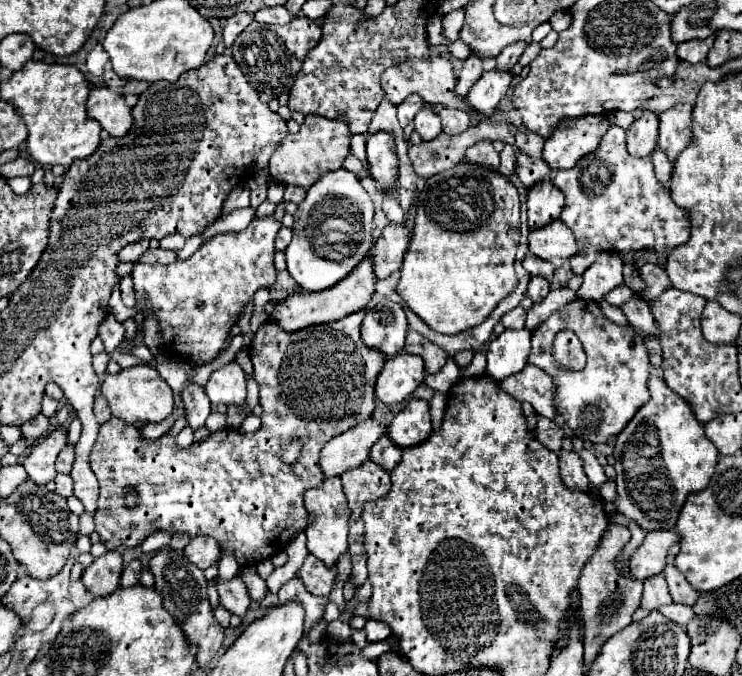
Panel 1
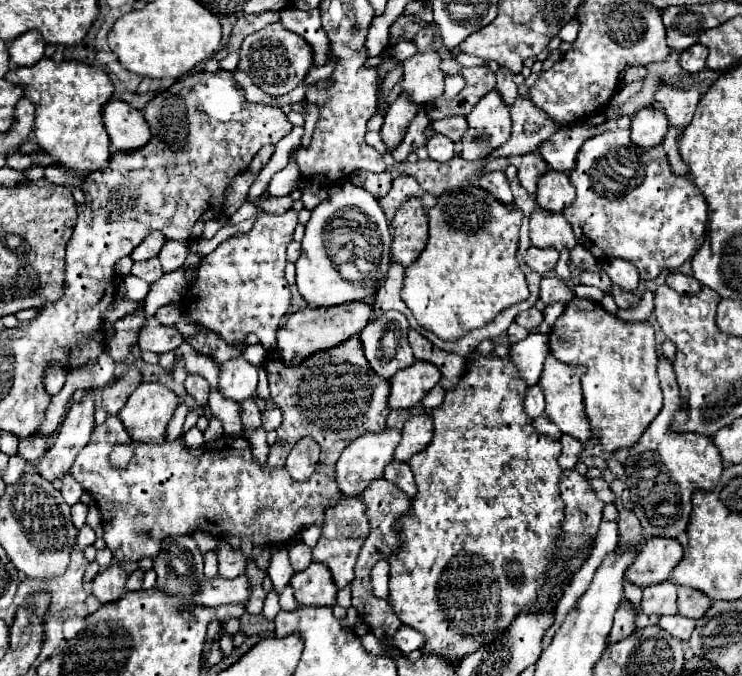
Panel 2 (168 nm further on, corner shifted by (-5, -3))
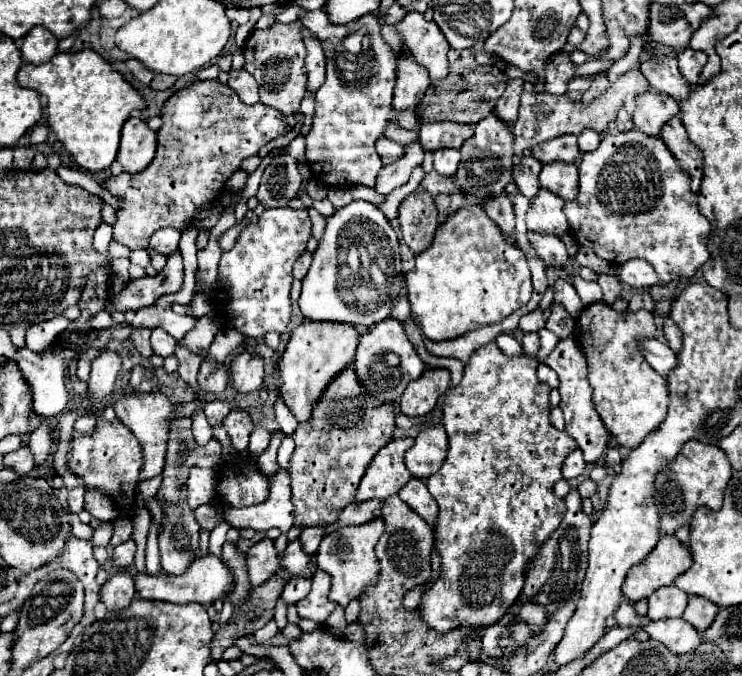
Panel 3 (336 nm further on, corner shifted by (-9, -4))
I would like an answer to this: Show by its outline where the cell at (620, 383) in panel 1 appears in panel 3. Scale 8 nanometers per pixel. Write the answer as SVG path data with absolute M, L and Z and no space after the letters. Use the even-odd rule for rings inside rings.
M599 301L581 311L577 325L575 337L587 359L587 379L593 387L595 409L615 441L627 449L635 449L667 417L667 381L655 373L639 347L641 339L655 337L655 317L649 311L619 313L611 305Z

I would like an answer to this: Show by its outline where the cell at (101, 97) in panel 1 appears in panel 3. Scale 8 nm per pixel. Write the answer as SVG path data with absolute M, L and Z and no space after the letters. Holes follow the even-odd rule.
M129 117L121 129L121 145L117 153L117 161L121 163L121 167L127 173L143 171L151 163L155 149L155 131L149 129L149 125L143 119Z

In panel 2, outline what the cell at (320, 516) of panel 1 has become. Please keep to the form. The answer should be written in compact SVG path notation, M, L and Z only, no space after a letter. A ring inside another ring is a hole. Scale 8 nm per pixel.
M345 496L343 500L339 500L339 504L335 508L327 510L321 538L313 548L313 562L321 562L329 568L333 582L339 590L345 588L353 580L353 566L357 562L357 556L359 556L361 546L363 546L369 532L371 532L371 524L365 514L365 504L361 498L347 498Z

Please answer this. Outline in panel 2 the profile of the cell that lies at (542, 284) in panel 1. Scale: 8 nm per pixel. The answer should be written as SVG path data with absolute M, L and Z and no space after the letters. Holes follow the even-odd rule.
M543 278L541 280L541 300L545 304L569 304L573 300L573 290L559 278Z

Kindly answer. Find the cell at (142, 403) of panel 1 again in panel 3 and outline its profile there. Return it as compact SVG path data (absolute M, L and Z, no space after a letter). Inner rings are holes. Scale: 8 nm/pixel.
M137 393L137 395L127 395L123 399L119 399L113 405L117 419L123 421L133 435L139 439L141 447L143 447L143 479L151 479L155 475L161 473L163 463L165 463L165 451L167 451L167 439L169 439L169 421L171 421L171 411L175 409L173 401L163 395L163 393Z

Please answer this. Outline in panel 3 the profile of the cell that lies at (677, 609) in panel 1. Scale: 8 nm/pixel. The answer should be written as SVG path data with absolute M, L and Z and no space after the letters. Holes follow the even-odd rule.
M685 619L649 621L649 625L645 625L643 629L649 633L651 639L659 639L677 655L693 651L701 643L699 631L695 631L695 627L691 627Z

